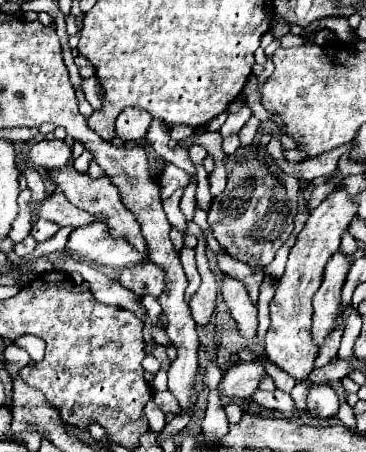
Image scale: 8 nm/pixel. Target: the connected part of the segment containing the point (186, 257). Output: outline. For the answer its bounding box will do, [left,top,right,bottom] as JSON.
[179,248,201,304]

